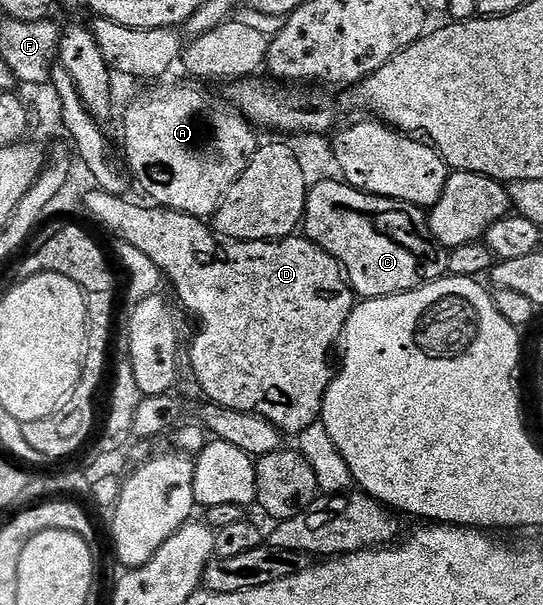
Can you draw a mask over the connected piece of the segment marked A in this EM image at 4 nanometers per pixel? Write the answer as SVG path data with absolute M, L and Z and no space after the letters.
M163 84L149 87L152 89L142 93L124 112L124 156L128 159L128 168L132 171L133 178L140 183L141 190L152 199L149 201L155 202L159 207L172 208L176 212L185 212L201 218L215 217L216 212L220 209L220 203L230 190L230 186L234 186L234 182L238 182L238 178L246 170L250 158L256 153L258 147L257 129L249 124L247 118L241 116L237 109L229 106L223 99L221 99L222 101L215 100L210 93L203 92L202 89L195 88L192 84Z

